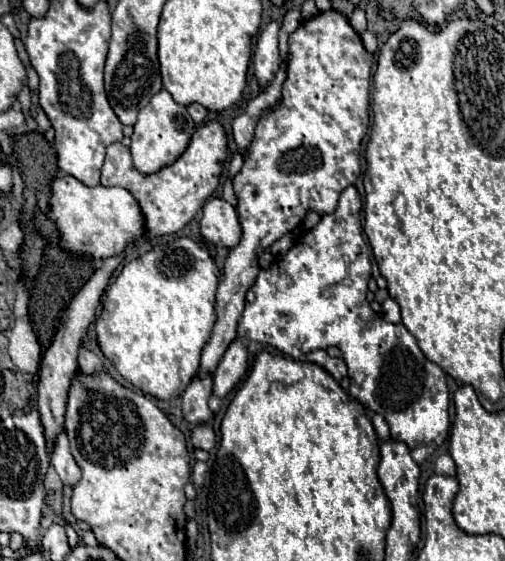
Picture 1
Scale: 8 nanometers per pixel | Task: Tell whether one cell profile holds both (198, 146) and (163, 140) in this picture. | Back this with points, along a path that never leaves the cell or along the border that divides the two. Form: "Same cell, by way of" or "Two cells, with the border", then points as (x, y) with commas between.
Two cells, with the border (162, 168), (174, 163), (179, 158), (179, 155), (187, 149), (191, 135), (195, 132), (197, 125)

